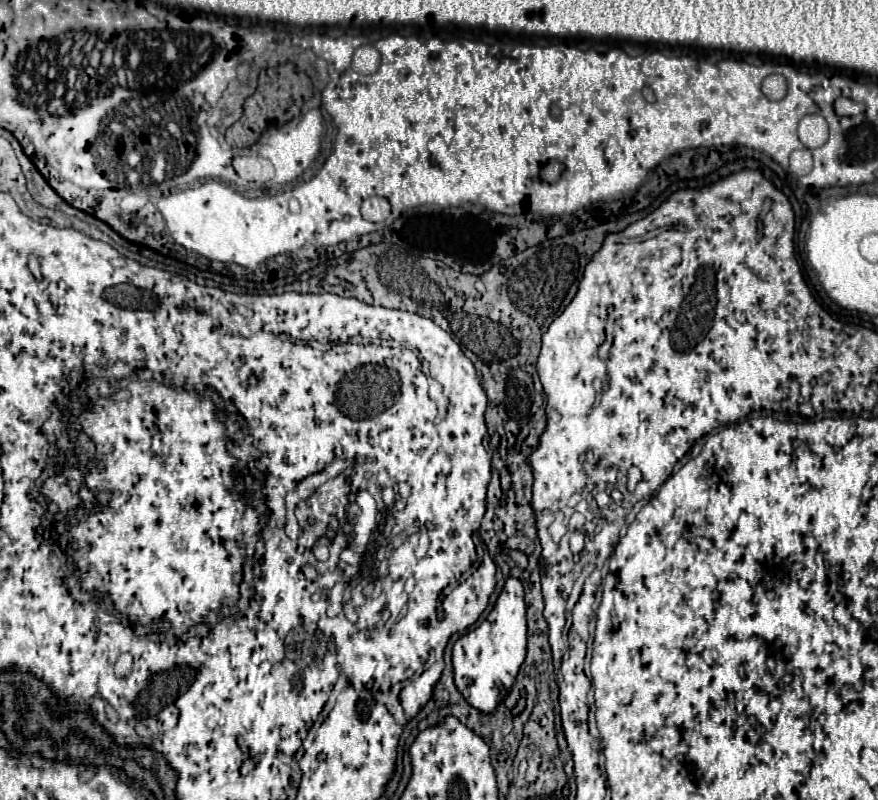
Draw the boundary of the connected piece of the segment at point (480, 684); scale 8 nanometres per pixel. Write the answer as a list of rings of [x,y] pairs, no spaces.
[[[509,578],[487,620],[483,620],[477,628],[463,634],[453,646],[455,686],[469,706],[477,708],[483,714],[491,714],[499,706],[499,702],[511,690],[519,666],[525,660],[525,644],[527,622],[523,584],[517,578]]]

